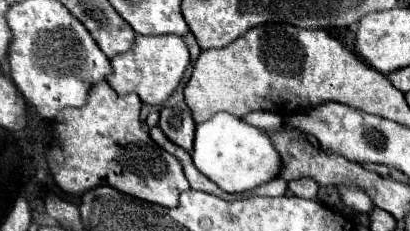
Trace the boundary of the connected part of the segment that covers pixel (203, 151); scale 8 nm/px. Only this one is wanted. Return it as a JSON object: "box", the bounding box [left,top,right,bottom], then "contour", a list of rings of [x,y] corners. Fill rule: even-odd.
{"box":[191,113,281,195],"contour":[[[217,113],[215,117],[197,125],[195,147],[191,151],[191,157],[195,167],[205,177],[209,177],[225,193],[235,193],[235,195],[251,191],[271,181],[273,177],[277,177],[281,169],[279,153],[275,151],[267,133],[227,113]]]}

